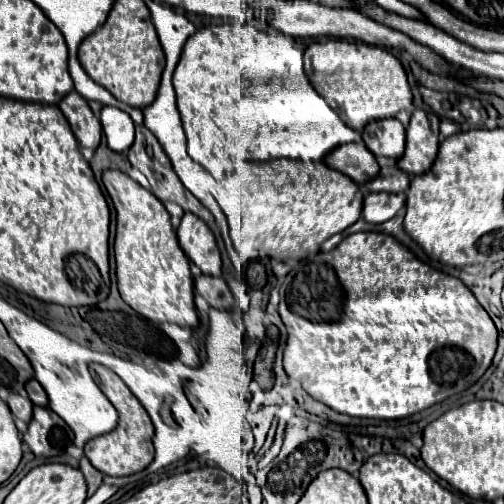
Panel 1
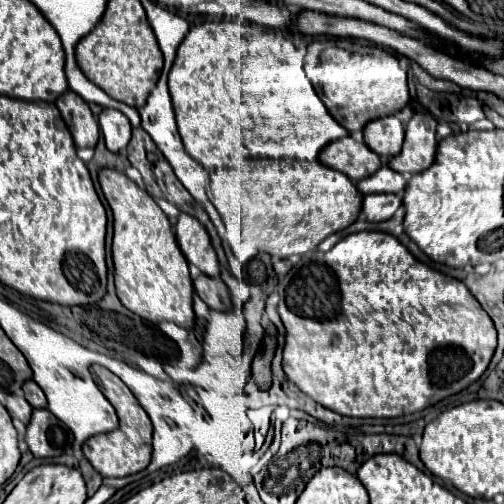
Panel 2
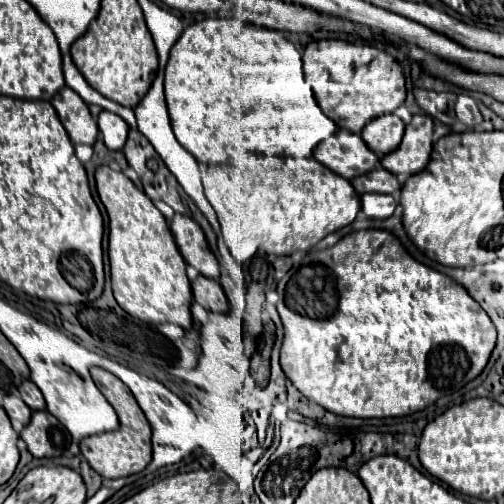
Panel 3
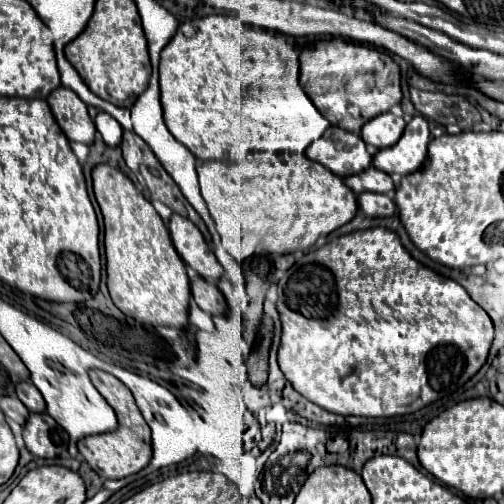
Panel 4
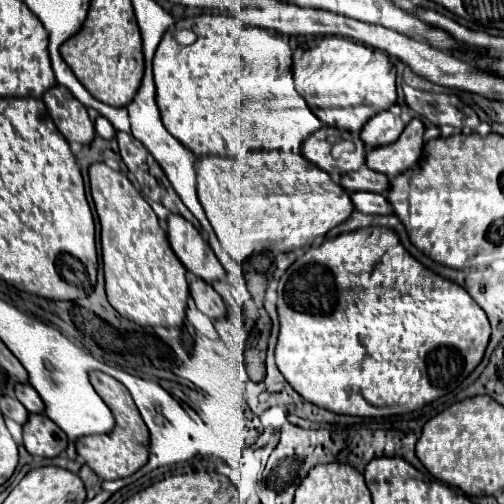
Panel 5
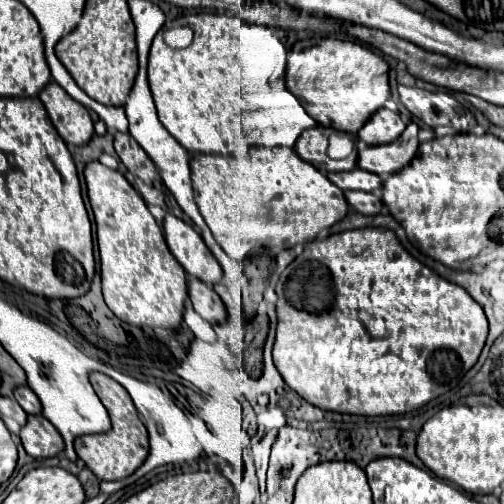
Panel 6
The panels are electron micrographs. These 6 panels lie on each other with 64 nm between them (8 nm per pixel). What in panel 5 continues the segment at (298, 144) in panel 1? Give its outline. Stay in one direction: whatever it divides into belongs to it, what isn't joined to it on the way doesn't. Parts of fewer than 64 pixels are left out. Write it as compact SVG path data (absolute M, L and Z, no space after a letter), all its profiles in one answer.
M201 14L192 18L192 32L198 36L194 44L190 46L180 46L172 32L168 32L154 56L154 82L156 82L156 102L162 114L162 122L166 126L166 130L180 140L196 158L204 158L204 156L236 156L242 150L244 152L254 152L254 150L288 150L288 152L300 152L304 140L308 136L312 136L312 132L318 132L324 124L320 118L316 118L316 114L308 108L304 96L300 96L300 92L294 86L294 76L292 76L292 48L282 40L282 34L272 32L272 30L264 30L264 28L256 28L256 26L248 26L242 24L236 16L230 14Z

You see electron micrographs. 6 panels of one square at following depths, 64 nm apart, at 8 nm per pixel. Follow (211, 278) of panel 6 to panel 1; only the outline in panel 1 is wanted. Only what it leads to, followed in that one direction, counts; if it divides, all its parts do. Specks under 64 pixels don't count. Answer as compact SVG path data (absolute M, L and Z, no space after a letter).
M192 212L182 216L182 222L176 230L180 248L204 274L222 276L222 258L216 246L216 238L210 228Z

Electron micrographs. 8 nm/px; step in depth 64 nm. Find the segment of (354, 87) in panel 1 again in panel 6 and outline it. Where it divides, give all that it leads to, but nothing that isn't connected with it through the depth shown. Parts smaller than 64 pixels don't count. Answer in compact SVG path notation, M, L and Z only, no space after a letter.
M336 36L300 40L288 52L286 84L300 98L306 112L322 126L356 134L366 120L390 98L388 64L370 48Z

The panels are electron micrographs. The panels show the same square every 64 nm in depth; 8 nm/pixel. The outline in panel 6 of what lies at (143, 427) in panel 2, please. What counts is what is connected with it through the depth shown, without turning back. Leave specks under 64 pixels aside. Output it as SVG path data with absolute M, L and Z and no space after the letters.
M100 372L90 374L90 384L94 386L98 398L102 400L102 404L106 406L106 410L112 418L112 430L104 432L104 434L80 436L80 438L76 438L74 448L76 448L78 458L84 460L84 464L96 474L98 480L122 480L122 478L134 474L146 460L148 432L124 386L120 386L116 380L112 380L106 374L100 374Z

